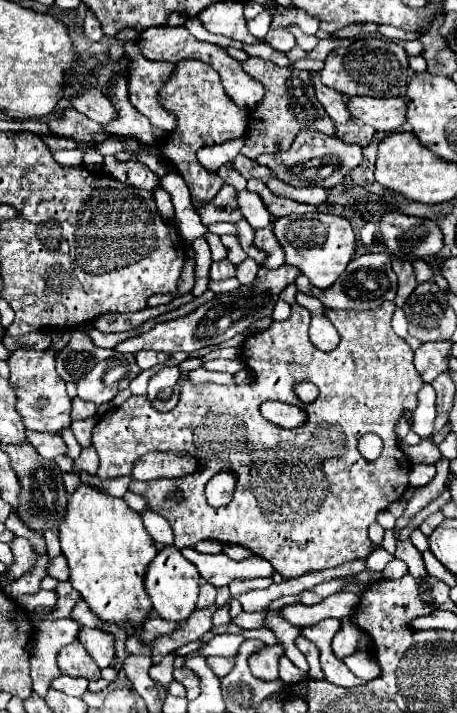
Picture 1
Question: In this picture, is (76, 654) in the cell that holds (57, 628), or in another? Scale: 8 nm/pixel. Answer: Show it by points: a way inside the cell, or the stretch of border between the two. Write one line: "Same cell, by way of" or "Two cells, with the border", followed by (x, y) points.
Two cells, with the border (61, 675), (60, 669), (58, 669), (57, 664), (58, 653), (66, 645), (73, 643), (78, 638)

